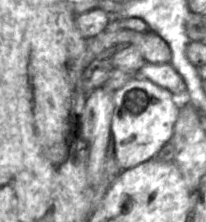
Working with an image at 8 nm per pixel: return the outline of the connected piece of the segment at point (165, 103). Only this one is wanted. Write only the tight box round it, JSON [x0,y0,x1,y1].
[111,76,180,170]

